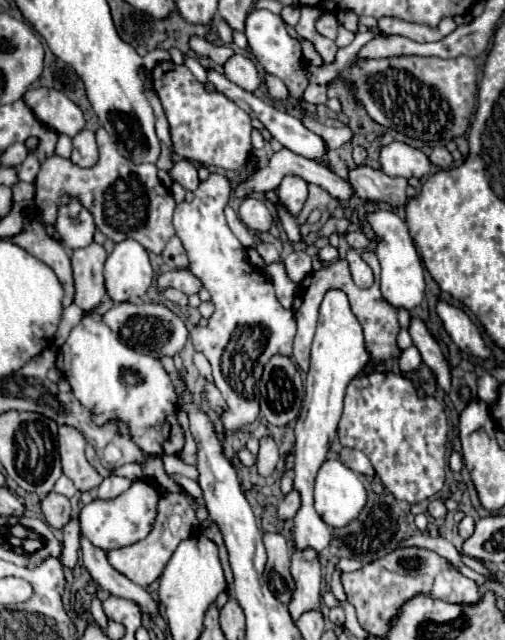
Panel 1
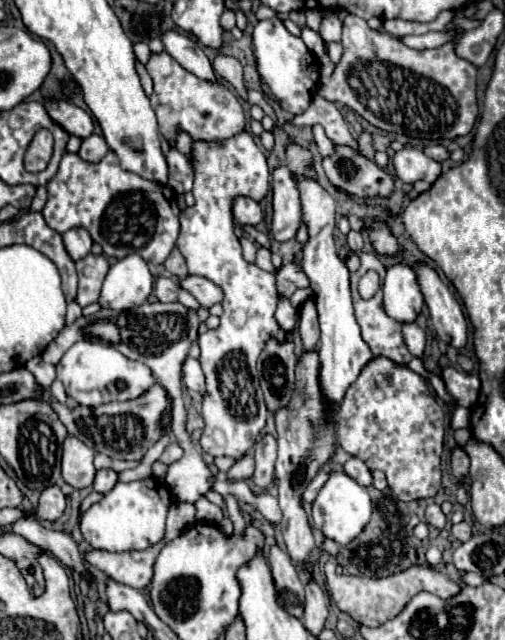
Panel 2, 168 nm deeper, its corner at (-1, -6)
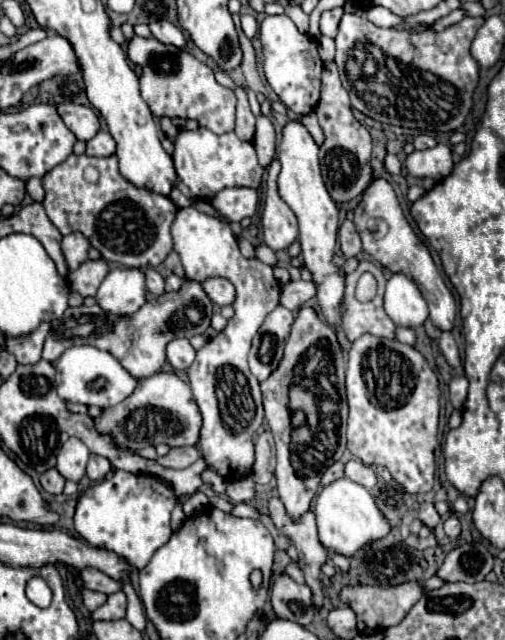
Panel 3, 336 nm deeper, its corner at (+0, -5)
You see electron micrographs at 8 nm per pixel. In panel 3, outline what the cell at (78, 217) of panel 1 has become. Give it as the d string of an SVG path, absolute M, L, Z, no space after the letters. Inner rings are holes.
M71 233L71 235L63 237L61 251L67 261L69 273L75 271L87 259L87 249L89 249L89 241L81 233Z

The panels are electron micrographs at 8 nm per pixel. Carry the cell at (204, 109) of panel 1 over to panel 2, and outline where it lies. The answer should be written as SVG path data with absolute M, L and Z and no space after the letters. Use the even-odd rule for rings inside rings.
M160 52L152 54L146 64L148 74L154 80L154 94L150 98L152 108L158 116L158 128L160 134L168 140L168 144L176 146L176 136L180 132L190 134L194 142L220 142L228 140L234 134L244 132L246 128L246 116L236 100L236 96L222 84L222 82L206 82L198 76L184 70L170 54Z

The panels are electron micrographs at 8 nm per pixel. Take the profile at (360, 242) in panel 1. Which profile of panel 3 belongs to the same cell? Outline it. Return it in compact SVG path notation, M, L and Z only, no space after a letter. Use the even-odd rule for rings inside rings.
M345 219L339 227L339 243L341 243L341 251L345 257L355 257L359 251L361 251L361 239L359 239L359 233L353 225L353 221Z

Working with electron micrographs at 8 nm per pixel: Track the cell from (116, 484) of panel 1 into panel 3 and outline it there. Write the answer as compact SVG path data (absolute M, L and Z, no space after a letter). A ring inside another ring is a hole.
M91 455L89 457L89 463L87 463L87 477L91 481L101 481L105 475L111 473L111 465L109 465L109 459L101 457L101 455Z

